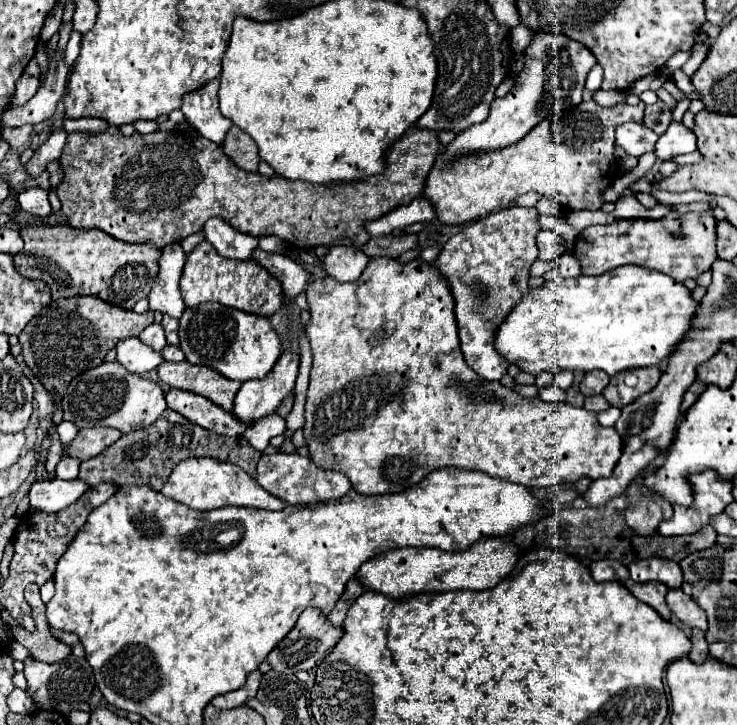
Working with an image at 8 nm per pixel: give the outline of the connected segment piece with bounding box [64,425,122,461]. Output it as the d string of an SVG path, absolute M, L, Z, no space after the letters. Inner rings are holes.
M90 427L90 429L80 429L78 437L64 447L64 453L68 453L70 457L76 457L80 461L92 459L98 453L102 453L108 445L112 445L114 441L120 439L120 431L112 429L112 427Z

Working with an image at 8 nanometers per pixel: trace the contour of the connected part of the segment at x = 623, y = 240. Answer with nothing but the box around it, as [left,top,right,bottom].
[574,211,716,283]

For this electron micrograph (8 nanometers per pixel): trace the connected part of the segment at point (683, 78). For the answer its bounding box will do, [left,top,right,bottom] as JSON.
[672,69,694,93]

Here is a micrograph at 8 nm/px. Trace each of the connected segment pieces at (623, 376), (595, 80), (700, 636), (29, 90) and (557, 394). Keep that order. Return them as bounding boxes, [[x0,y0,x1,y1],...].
[[604,367,660,407],[586,65,602,91],[688,629,708,663],[10,73,38,105],[538,383,566,403]]

